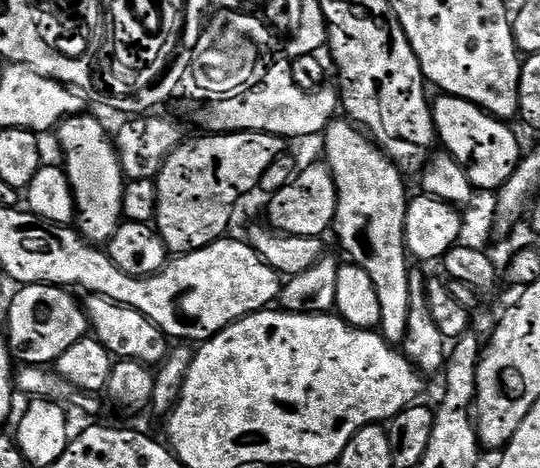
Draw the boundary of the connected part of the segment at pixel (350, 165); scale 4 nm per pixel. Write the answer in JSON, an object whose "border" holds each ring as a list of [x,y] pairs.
{"border":[[[349,119],[331,120],[324,133],[325,140],[324,163],[334,176],[338,195],[333,235],[338,235],[339,246],[350,255],[347,257],[368,270],[368,278],[376,286],[380,297],[380,335],[390,344],[401,345],[408,330],[408,282],[412,271],[404,234],[408,203],[406,184],[402,181],[404,173]]]}

